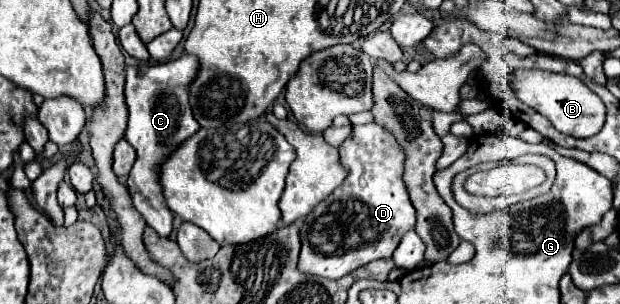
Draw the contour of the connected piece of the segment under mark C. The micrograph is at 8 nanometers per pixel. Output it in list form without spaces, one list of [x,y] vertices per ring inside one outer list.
[[[183,55],[175,61],[159,63],[159,65],[139,65],[127,67],[125,81],[125,101],[129,109],[129,123],[125,131],[125,139],[137,151],[137,161],[129,173],[127,189],[133,201],[133,207],[141,213],[145,223],[157,231],[159,237],[169,237],[173,229],[173,213],[169,205],[165,205],[165,197],[161,193],[161,171],[159,167],[169,155],[181,147],[193,133],[197,133],[199,123],[193,119],[191,107],[185,105],[185,93],[189,83],[195,79],[197,59],[191,55]]]

